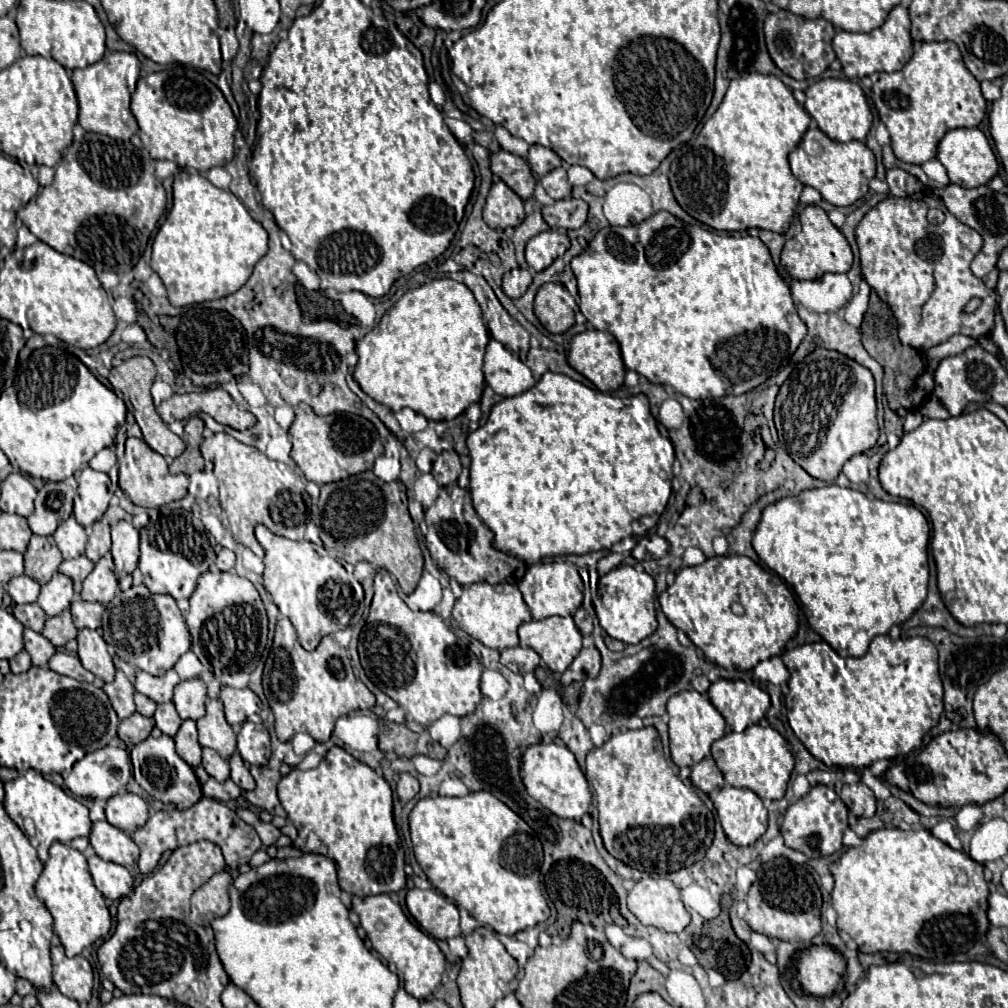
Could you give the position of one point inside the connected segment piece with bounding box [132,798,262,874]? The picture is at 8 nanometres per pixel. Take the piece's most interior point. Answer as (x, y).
(208, 819)

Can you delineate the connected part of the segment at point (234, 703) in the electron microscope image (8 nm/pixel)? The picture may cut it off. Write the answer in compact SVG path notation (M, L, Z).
M222 686L220 700L224 702L226 720L232 728L238 728L248 716L260 712L260 698L250 688Z

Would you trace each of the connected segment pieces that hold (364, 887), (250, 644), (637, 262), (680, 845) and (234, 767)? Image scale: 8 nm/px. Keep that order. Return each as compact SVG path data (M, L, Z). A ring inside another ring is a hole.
M330 748L318 768L288 772L278 784L278 798L298 830L294 846L306 850L306 836L314 832L326 846L326 856L336 862L342 890L364 898L398 892L406 886L404 852L398 846L392 818L390 784L344 748Z
M204 572L198 578L196 590L190 596L190 610L186 614L186 624L192 638L192 650L198 656L198 660L214 674L220 674L224 670L228 672L252 672L264 652L266 646L266 634L268 634L268 618L264 604L260 600L258 590L248 578L242 578L232 572Z
M656 212L650 218L646 218L644 222L634 224L634 226L602 228L590 240L588 248L572 258L572 270L574 270L574 276L578 280L580 312L586 316L586 320L596 330L610 332L618 340L626 368L642 374L644 378L648 378L654 384L670 384L676 388L676 392L680 392L688 398L694 398L694 400L720 398L720 396L728 396L728 394L738 396L738 394L744 394L744 392L760 386L764 380L778 374L788 364L788 360L792 358L792 354L800 346L802 338L806 336L806 324L800 320L800 316L796 312L790 288L776 272L776 266L770 258L770 252L760 238L752 238L752 236L736 238L732 234L722 234L722 232L716 232L710 228L690 226L690 224L684 224L682 220L678 220L676 216L672 216L670 212Z
M656 728L620 730L610 736L600 748L594 748L586 756L585 776L594 786L598 798L600 834L604 838L604 846L614 858L636 870L648 872L650 876L666 876L704 858L714 838L714 814L704 806L694 788L684 786L662 750Z
M234 752L232 756L230 756L230 778L242 788L242 790L252 790L256 784L254 784L254 778L252 778L252 774L246 770L246 766L244 766L244 762L242 762L242 758L240 758L240 754L238 752Z

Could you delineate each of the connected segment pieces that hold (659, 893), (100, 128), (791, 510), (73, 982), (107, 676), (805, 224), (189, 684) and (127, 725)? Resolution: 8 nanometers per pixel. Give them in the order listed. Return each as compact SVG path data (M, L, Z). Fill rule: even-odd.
M642 878L628 894L630 912L644 924L666 932L682 932L690 914L686 912L678 888L666 878Z
M112 52L96 64L78 68L72 74L72 84L78 96L78 124L88 132L100 132L118 140L128 140L138 132L138 124L130 112L128 72L140 72L140 60L132 52ZM134 68L134 70L132 70Z
M830 484L804 490L798 496L768 506L756 528L752 546L760 560L792 586L816 634L840 656L864 656L874 636L888 634L894 624L906 622L924 602L928 588L928 540L928 520L916 506L884 502L858 490Z
M54 946L52 948L52 980L64 996L80 1004L90 1002L94 976L92 976L92 966L84 956L68 958L62 946Z
M90 628L78 630L78 658L82 666L90 670L98 680L112 680L116 668L112 664L112 656L108 654L104 638Z
M806 206L800 212L800 234L784 244L780 264L794 280L814 280L826 272L848 272L852 266L852 250L844 234L828 220L820 206Z
M200 678L182 680L174 688L172 702L176 704L176 710L182 720L198 720L204 716L204 700L206 700L206 684Z
M134 712L130 718L120 720L118 736L126 746L136 746L136 744L140 744L142 740L146 740L150 736L152 728L154 728L152 718L146 718L146 716Z

